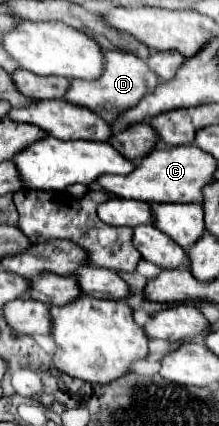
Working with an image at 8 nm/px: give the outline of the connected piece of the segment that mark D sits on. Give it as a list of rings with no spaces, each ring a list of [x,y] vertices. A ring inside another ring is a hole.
[[[104,49],[104,71],[102,77],[94,81],[82,81],[82,79],[70,79],[68,91],[64,93],[64,101],[88,107],[90,111],[102,115],[110,123],[120,111],[126,111],[128,107],[136,105],[148,91],[154,91],[158,79],[156,75],[148,69],[146,61],[132,53],[124,53],[118,49]]]

